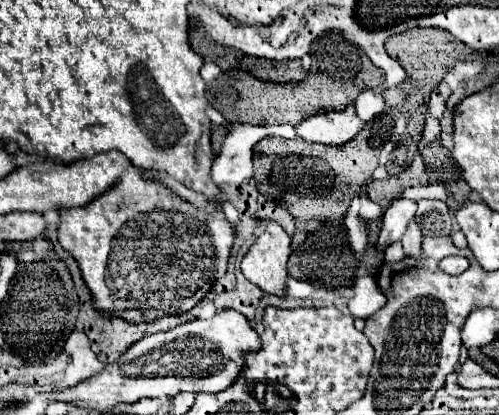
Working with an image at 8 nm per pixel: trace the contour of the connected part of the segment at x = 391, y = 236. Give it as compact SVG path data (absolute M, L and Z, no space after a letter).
M402 198L392 200L390 208L384 214L380 236L374 244L376 250L384 252L390 244L400 242L408 224L414 220L414 214L416 214L416 202L414 200L402 200Z

